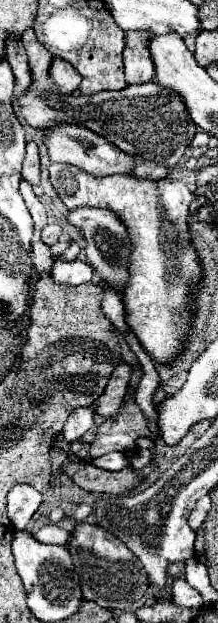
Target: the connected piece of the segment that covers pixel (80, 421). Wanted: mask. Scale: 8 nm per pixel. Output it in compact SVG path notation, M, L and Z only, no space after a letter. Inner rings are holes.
M79 407L71 411L71 417L67 419L63 427L63 439L67 443L83 437L91 427L95 425L95 411L91 407Z

